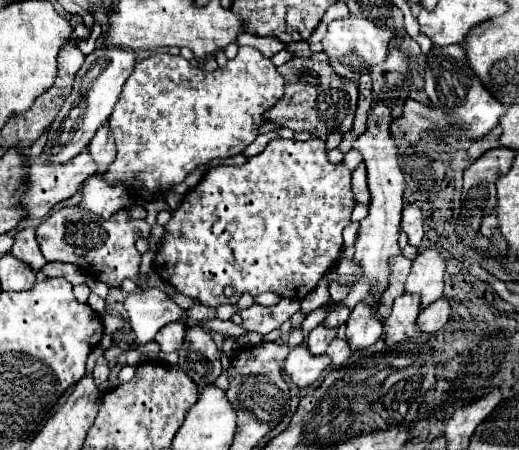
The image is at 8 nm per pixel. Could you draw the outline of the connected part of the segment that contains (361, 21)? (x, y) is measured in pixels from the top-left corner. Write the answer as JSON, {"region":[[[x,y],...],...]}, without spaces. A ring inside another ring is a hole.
{"region":[[[348,16],[348,18],[334,20],[328,24],[328,32],[322,38],[322,46],[324,46],[324,52],[328,54],[328,62],[334,68],[334,72],[348,78],[348,80],[358,82],[360,74],[372,72],[372,68],[376,64],[386,60],[390,38],[392,38],[390,30],[376,26],[374,22],[370,22],[366,18]]]}

